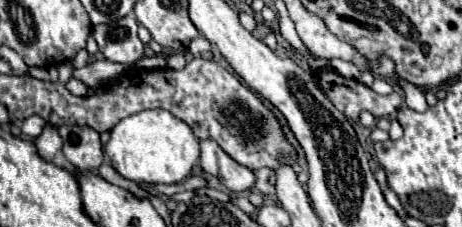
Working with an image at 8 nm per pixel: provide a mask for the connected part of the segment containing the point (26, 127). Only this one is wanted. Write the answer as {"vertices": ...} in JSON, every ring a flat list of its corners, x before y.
{"vertices":[[33,114,33,116,29,116,29,118,25,118,25,120,23,120,23,124,21,124,21,130,23,130,25,134,29,134,29,136,37,138,37,136,41,134,43,126,45,126,45,120,43,120,41,116]]}

